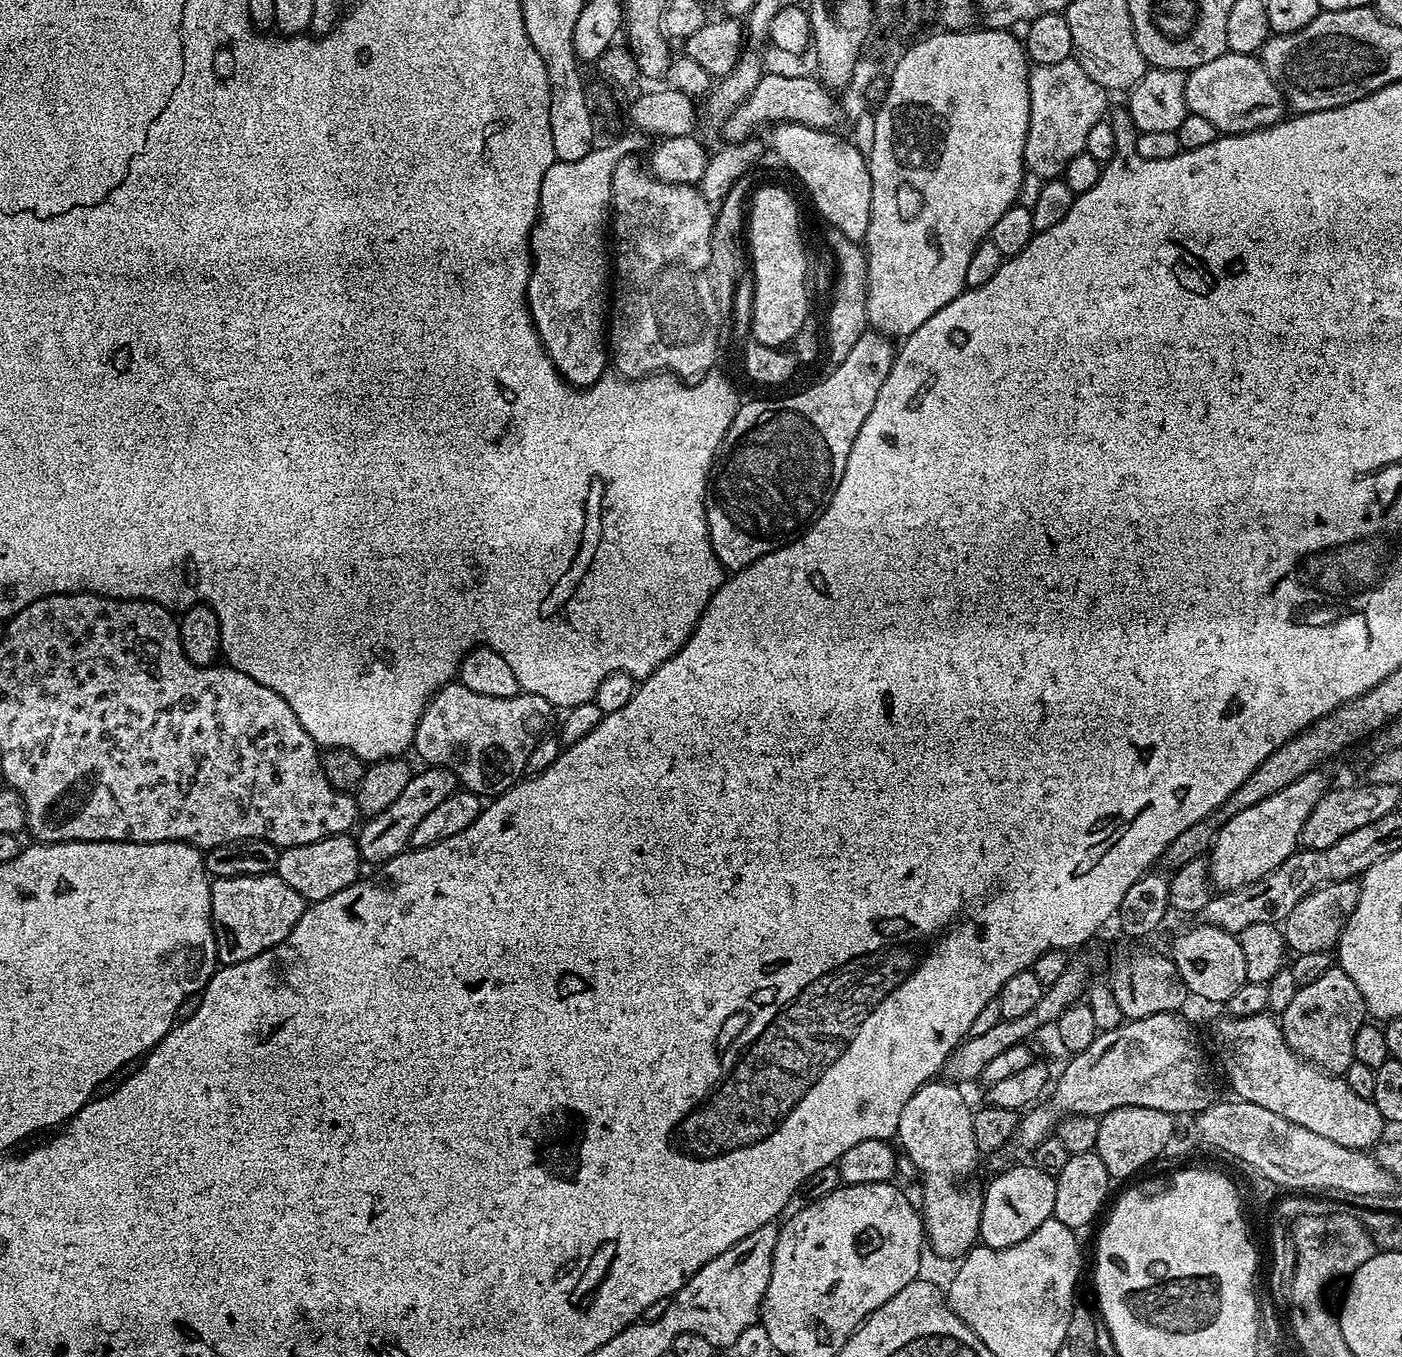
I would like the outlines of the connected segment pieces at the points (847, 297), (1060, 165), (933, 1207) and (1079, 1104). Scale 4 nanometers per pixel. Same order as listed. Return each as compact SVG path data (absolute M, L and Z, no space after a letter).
M828 228L827 251L835 260L834 295L827 307L826 332L828 330L828 352L833 365L841 364L854 350L861 332L866 328L864 307L868 297L868 258L865 249L857 241L846 238L837 228Z
M1069 58L1054 66L1035 65L1029 71L1030 126L1024 147L1024 167L1043 181L1063 177L1064 168L1079 152L1084 151L1086 137L1109 111L1109 93L1094 82L1078 60Z
M936 1078L920 1087L912 1095L910 1102L902 1106L902 1114L898 1118L896 1136L900 1140L899 1147L903 1155L908 1156L916 1167L918 1180L924 1183L924 1208L922 1204L922 1219L924 1235L929 1249L932 1248L940 1256L956 1256L963 1258L972 1251L980 1234L980 1219L982 1218L982 1202L984 1194L981 1185L972 1181L976 1172L976 1163L982 1159L982 1153L974 1142L973 1109L968 1108L968 1100L959 1092L957 1085Z
M1180 1012L1154 1014L1149 1018L1127 1021L1114 1030L1101 1031L1084 1051L1075 1053L1063 1070L1058 1084L1053 1085L1050 1095L1027 1109L1020 1118L1012 1139L1013 1146L1031 1152L1044 1141L1065 1116L1100 1117L1118 1106L1147 1106L1173 1116L1204 1112L1215 1103L1214 1088L1208 1079L1208 1068L1202 1046L1191 1024Z

